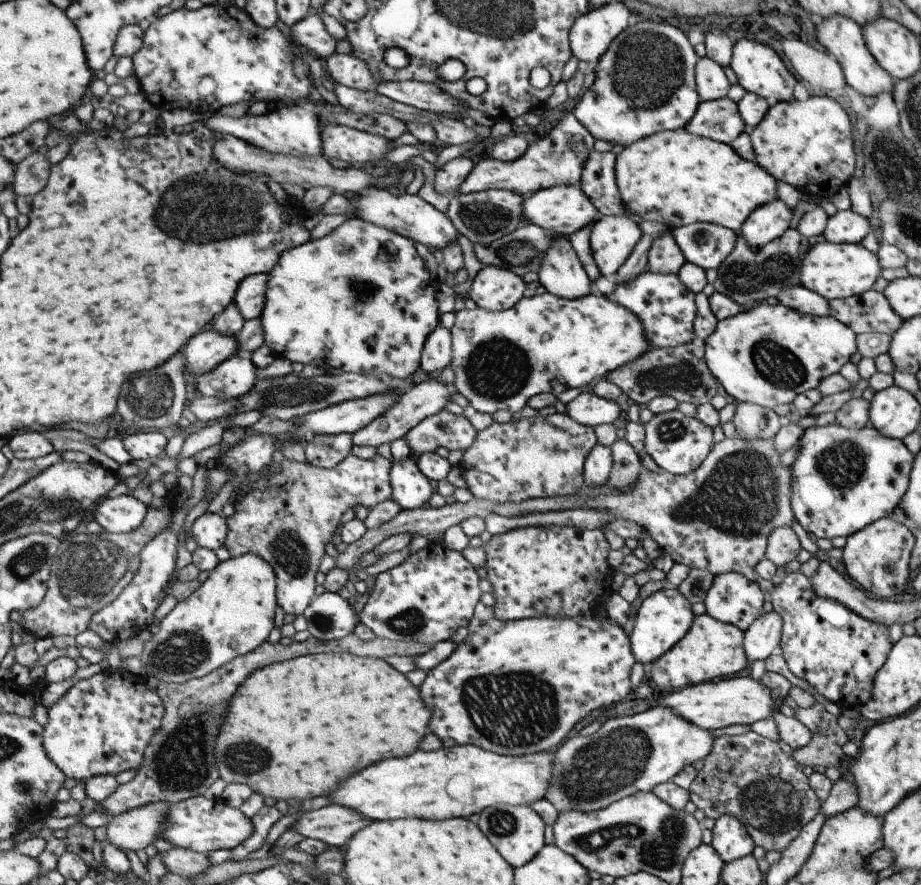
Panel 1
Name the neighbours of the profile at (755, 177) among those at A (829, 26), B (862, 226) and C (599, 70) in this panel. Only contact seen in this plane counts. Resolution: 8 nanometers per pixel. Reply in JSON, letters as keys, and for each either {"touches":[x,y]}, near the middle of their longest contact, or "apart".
{"A":"apart","B":"apart","C":{"touches":[653,133]}}

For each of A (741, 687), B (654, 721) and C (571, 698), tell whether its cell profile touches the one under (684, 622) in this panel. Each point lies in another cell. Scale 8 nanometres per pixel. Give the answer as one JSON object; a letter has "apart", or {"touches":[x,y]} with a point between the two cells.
{"A":"apart","B":"apart","C":{"touches":[629,649]}}

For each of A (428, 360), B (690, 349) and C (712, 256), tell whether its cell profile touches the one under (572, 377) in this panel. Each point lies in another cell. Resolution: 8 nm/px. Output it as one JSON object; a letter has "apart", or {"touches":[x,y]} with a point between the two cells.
{"A":{"touches":[453,346]},"B":{"touches":[625,363]},"C":"apart"}

